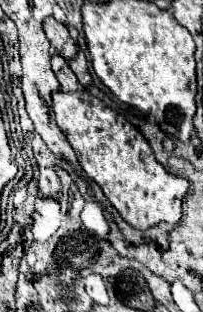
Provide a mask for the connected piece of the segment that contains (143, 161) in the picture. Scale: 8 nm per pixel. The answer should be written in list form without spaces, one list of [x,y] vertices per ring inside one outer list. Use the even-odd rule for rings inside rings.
[[[79,87],[73,93],[53,93],[53,113],[59,129],[75,149],[83,171],[103,189],[105,197],[119,215],[135,229],[149,229],[161,221],[177,223],[181,219],[181,199],[187,193],[185,177],[169,175],[155,159],[147,139],[123,115],[117,115],[101,99]]]

